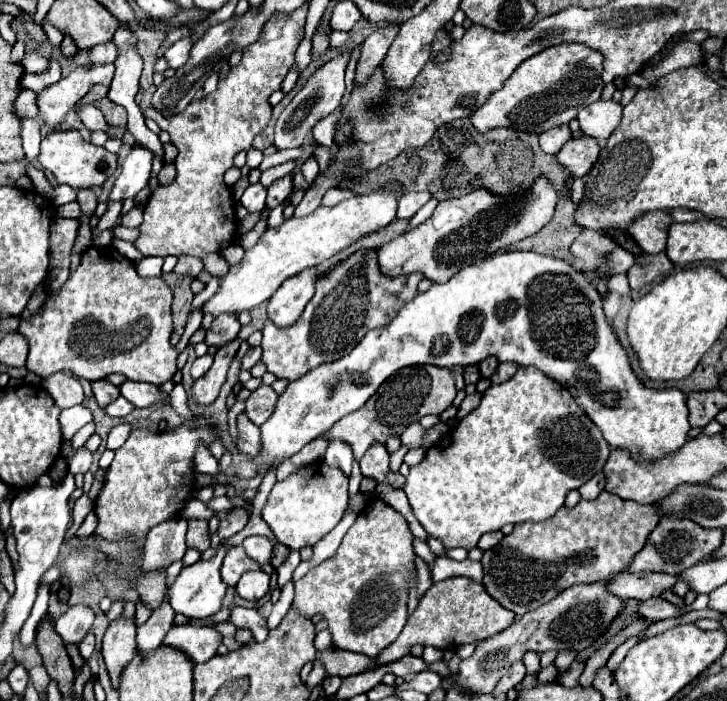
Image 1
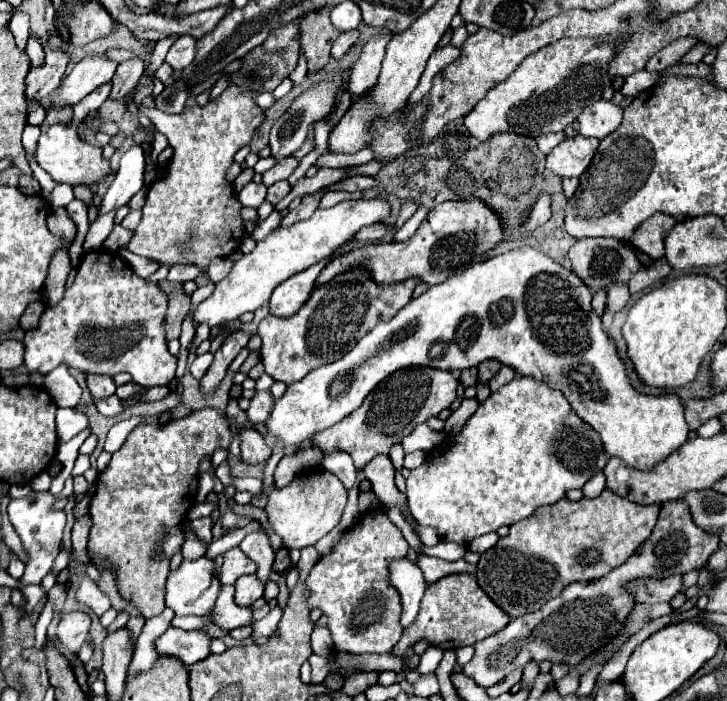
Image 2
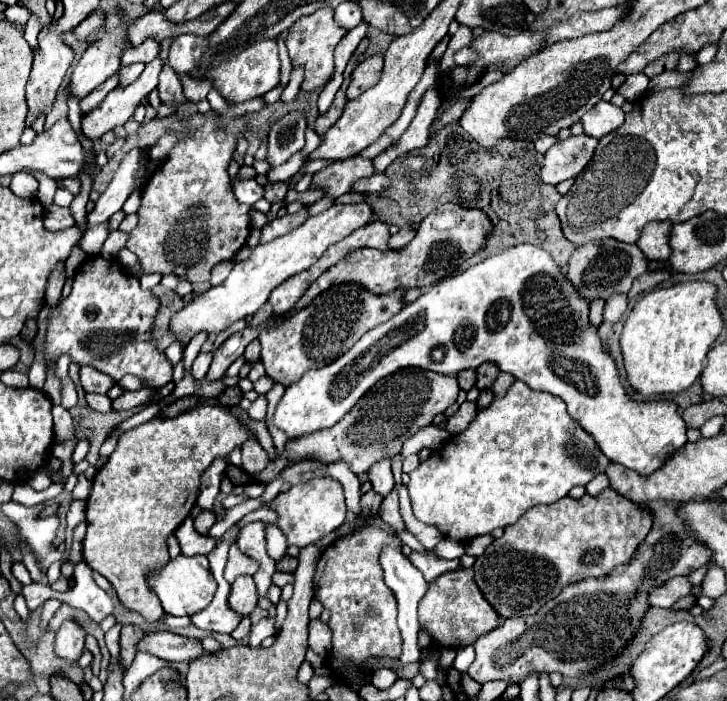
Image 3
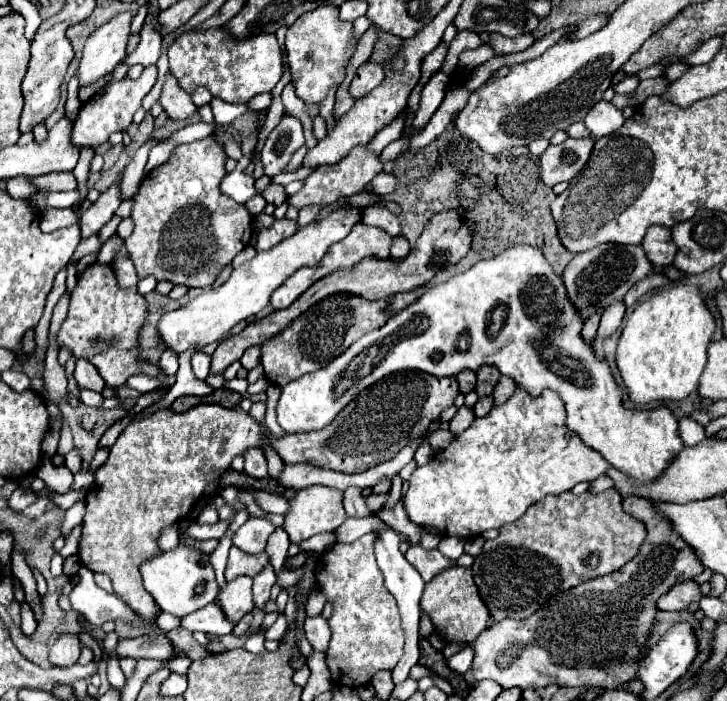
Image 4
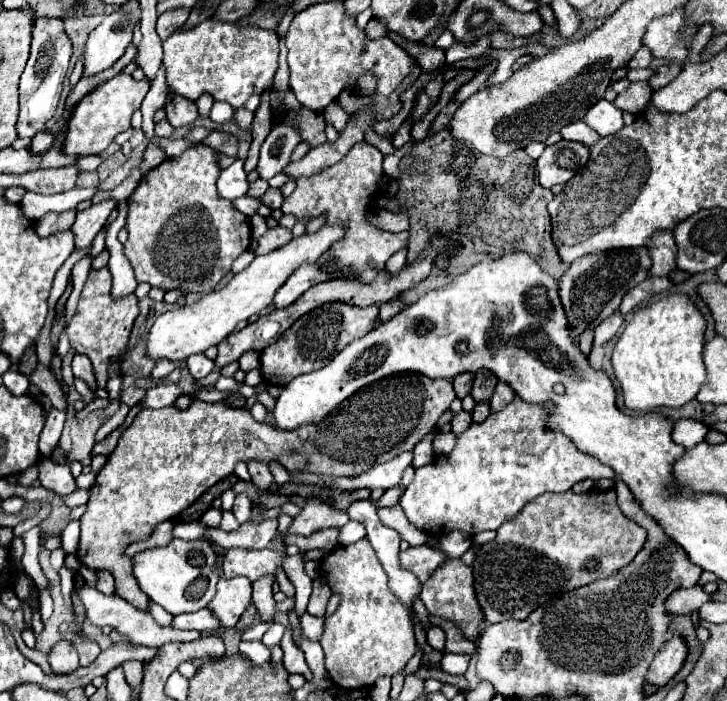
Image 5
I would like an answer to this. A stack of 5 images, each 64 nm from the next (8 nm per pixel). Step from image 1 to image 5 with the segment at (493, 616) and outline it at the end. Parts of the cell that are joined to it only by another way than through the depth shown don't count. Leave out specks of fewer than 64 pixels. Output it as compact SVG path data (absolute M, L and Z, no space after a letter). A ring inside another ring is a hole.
M446 558L446 562L432 574L432 578L422 584L422 592L420 592L420 600L424 602L426 610L432 616L454 622L462 630L464 638L468 638L468 640L476 640L480 636L482 622L484 622L484 612L476 600L476 592L474 592L472 582L474 580L472 580L470 566L462 564L460 558L456 558L456 560Z

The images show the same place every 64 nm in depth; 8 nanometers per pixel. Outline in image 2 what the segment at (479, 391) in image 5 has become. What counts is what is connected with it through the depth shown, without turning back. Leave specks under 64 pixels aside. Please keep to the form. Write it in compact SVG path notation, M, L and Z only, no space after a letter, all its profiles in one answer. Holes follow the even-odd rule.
M484 360L478 366L478 380L480 382L488 382L498 370L500 370L500 362L498 360Z

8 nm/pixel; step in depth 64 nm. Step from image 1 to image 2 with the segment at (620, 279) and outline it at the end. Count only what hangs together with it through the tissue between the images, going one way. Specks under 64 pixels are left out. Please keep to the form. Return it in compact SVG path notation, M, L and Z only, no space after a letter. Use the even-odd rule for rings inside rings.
M614 282L608 290L608 306L612 310L622 310L626 306L626 302L630 300L630 292L626 288L626 284L622 282Z

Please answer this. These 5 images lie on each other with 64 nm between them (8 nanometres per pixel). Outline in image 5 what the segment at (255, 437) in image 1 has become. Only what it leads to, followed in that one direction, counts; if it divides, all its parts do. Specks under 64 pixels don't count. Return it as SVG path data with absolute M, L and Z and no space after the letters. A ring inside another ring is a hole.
M248 460L248 472L250 472L256 488L262 492L266 492L270 488L270 484L274 482L272 474L268 470L268 464L262 464L260 460Z

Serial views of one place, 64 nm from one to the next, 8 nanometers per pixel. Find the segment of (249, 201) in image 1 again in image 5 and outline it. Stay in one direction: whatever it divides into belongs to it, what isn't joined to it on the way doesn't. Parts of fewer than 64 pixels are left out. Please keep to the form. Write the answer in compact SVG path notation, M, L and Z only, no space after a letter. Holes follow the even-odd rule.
M236 160L232 166L222 170L220 180L218 180L220 196L224 196L228 200L236 200L236 198L246 196L248 188L250 188L250 182L244 172L244 160Z

